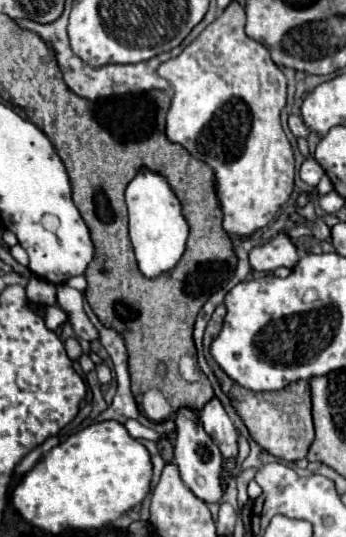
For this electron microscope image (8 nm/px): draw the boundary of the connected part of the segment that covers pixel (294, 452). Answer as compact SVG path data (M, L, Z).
M213 366L213 372L223 388L223 392L233 400L235 412L241 416L243 424L247 426L251 438L269 454L287 460L297 462L307 456L307 450L313 442L313 420L311 420L311 392L309 384L299 380L295 384L289 384L287 388L279 392L253 392L247 388L241 388L235 384L229 376L225 376L217 366Z

